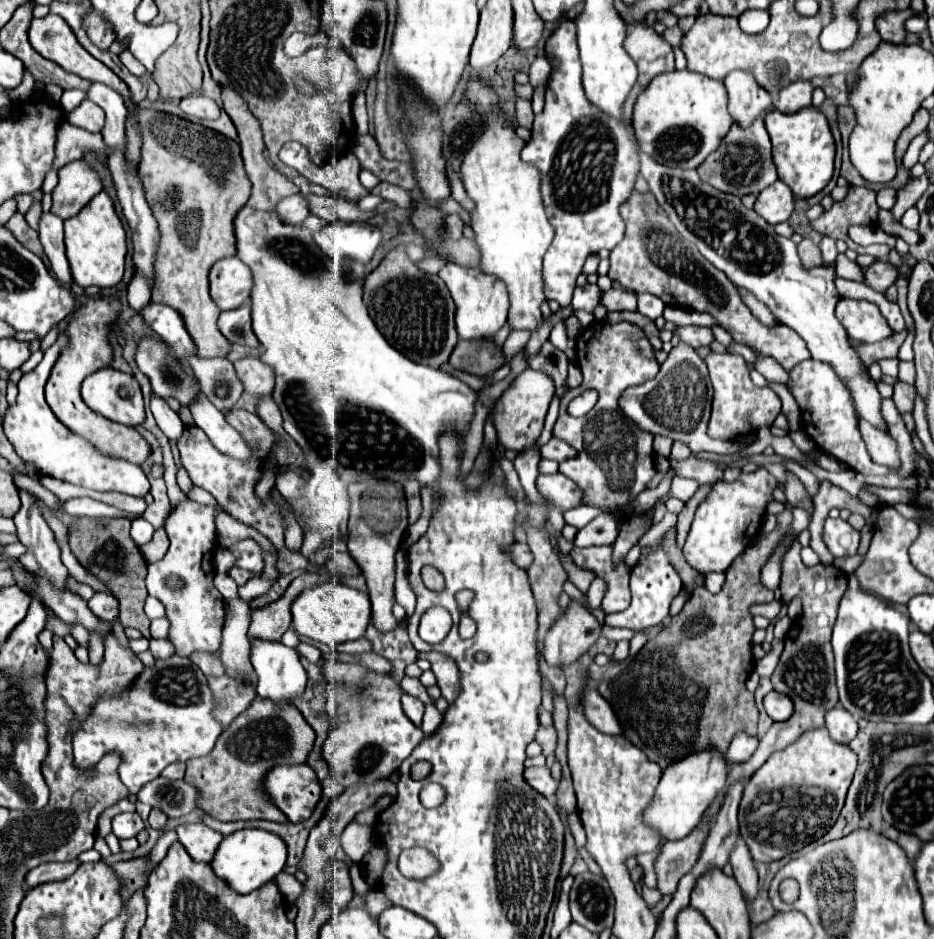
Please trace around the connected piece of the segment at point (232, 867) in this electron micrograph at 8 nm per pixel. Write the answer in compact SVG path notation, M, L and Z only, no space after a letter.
M255 828L237 830L225 836L211 860L211 868L215 870L215 874L221 880L225 880L235 892L241 894L249 894L259 886L267 884L269 880L273 880L285 868L285 864L287 864L287 844L277 834Z

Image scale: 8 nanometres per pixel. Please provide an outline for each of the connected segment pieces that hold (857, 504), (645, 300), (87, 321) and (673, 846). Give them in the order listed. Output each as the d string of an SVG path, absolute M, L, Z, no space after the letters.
M821 482L819 492L813 496L813 516L811 516L811 524L809 524L809 532L811 532L811 548L819 554L823 564L831 564L833 556L827 552L823 540L821 540L821 532L823 532L823 522L829 515L831 508L839 510L848 509L851 513L861 515L868 525L874 526L877 522L878 511L875 508L869 508L862 504L857 496L849 496L845 490L829 484L829 482Z
M639 294L637 296L637 312L647 316L649 320L659 318L663 314L663 308L665 308L665 304L657 296L651 296L651 294Z
M91 298L73 312L69 326L65 330L69 334L69 346L61 352L57 364L51 370L49 382L45 386L45 398L47 398L47 404L53 410L53 414L57 418L61 418L61 422L65 426L69 426L69 430L73 430L73 434L79 434L91 446L97 446L97 450L101 450L103 454L109 454L113 458L121 458L121 460L141 466L151 456L149 442L135 428L123 426L117 422L109 422L109 420L101 418L99 414L95 414L93 410L89 410L89 406L85 406L85 402L81 400L81 392L79 392L85 376L109 366L109 362L113 358L113 350L109 346L107 334L111 330L111 324L115 322L119 310L121 310L119 300L111 300L111 298L93 300Z
M703 822L681 842L669 842L661 848L661 852L655 860L657 890L661 894L673 894L681 876L687 874L691 870L691 866L697 862L703 840L707 836L707 830L709 830L709 826L705 826L705 822Z

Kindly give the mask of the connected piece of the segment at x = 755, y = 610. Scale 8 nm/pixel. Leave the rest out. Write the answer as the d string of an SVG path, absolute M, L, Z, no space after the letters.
M773 600L773 602L769 602L769 604L755 604L755 606L751 606L749 610L751 610L753 616L759 614L759 616L765 616L765 618L773 620L773 618L779 614L779 610L781 610L781 602L779 602L779 600Z

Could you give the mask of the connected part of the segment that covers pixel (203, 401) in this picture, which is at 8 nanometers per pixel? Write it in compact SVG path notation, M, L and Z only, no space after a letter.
M201 394L191 406L191 414L195 418L195 424L209 436L209 440L213 442L213 446L239 460L239 462L251 462L251 450L247 440L225 420L225 414L221 410L217 410L205 394Z

